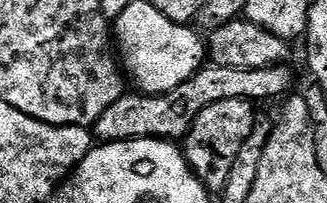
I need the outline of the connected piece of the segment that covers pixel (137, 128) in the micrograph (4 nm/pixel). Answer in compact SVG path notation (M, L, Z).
M209 63L199 68L182 86L174 86L166 94L149 96L147 94L125 94L98 118L94 126L97 141L113 144L123 140L170 140L183 141L192 128L192 123L214 102L223 100L276 100L287 97L293 91L292 72L287 63L275 64L262 70L234 70L234 66L218 66Z

